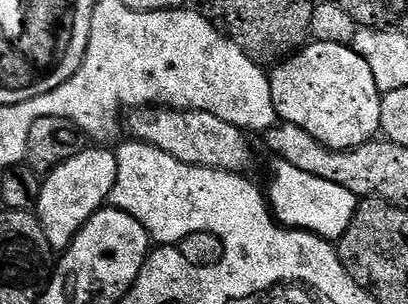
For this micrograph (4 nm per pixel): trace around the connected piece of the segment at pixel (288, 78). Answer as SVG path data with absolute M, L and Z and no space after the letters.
M329 38L322 44L313 43L306 43L304 48L272 69L278 117L284 123L307 130L311 138L337 152L376 141L381 132L383 92L377 87L372 66L356 47L334 44Z

